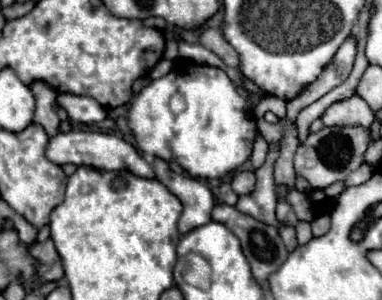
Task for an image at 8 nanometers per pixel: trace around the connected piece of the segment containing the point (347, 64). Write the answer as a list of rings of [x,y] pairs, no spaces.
[[[350,35],[350,37],[342,43],[342,47],[336,51],[336,55],[332,57],[332,61],[324,67],[322,75],[320,75],[300,97],[288,101],[288,113],[286,113],[286,117],[294,121],[300,109],[304,109],[304,107],[308,107],[310,103],[318,101],[322,95],[326,95],[326,93],[332,91],[334,87],[342,85],[342,83],[348,79],[350,71],[352,71],[354,57],[356,57],[356,37]]]

